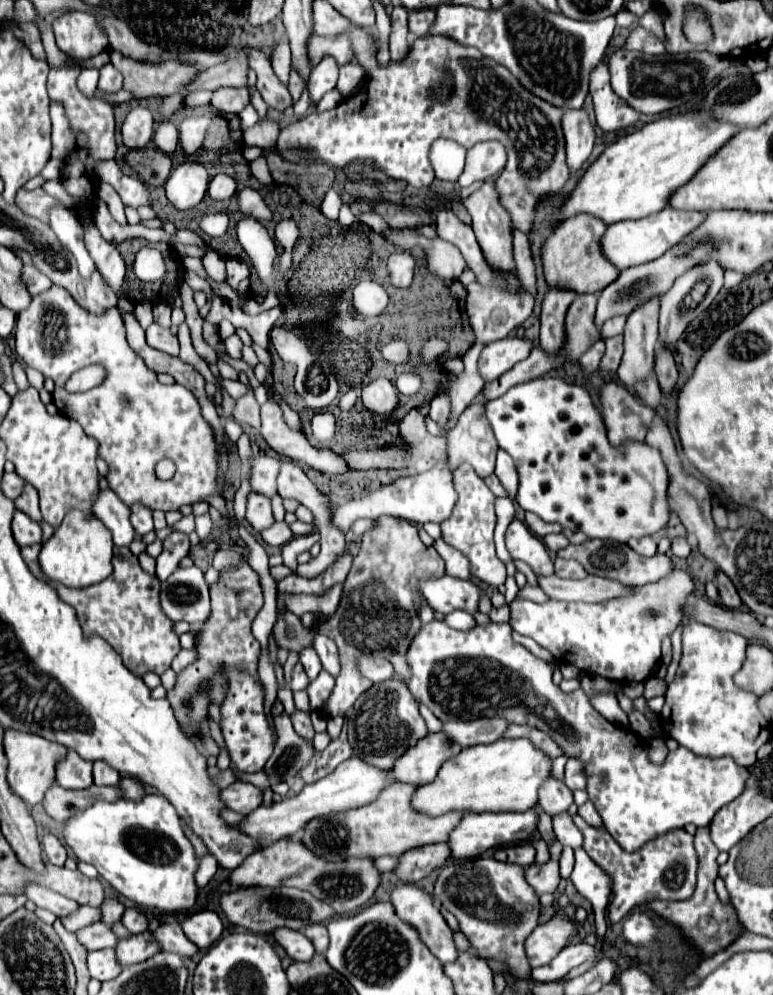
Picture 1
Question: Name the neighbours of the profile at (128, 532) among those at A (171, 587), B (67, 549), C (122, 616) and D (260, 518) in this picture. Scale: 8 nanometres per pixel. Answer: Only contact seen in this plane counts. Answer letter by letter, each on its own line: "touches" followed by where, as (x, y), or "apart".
A: apart
B: touches (105, 527)
C: touches (121, 546)
D: apart

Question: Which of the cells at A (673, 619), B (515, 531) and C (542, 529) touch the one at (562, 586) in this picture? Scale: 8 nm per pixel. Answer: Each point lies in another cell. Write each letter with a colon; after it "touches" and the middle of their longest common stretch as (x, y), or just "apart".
A: touches (592, 602)
B: touches (544, 575)
C: apart

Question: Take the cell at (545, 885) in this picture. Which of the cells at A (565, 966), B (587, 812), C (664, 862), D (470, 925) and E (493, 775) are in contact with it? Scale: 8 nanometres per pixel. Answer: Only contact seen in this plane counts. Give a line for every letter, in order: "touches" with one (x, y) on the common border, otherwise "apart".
A: apart
B: apart
C: apart
D: touches (529, 884)
E: apart

